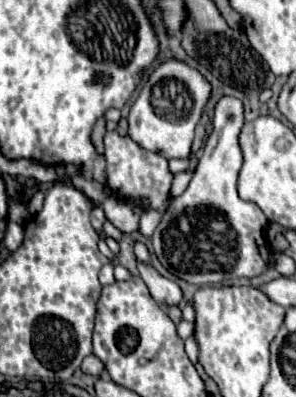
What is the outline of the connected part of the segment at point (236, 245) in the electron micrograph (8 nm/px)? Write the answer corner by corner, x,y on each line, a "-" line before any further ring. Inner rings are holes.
231,96
221,98
215,106
213,134
205,142
195,176
187,190
171,202
151,238
159,262
173,276
195,286
255,278
271,264
269,244
263,234
267,216
257,204
245,202
237,194
237,174
243,164
237,140
241,126
243,104

